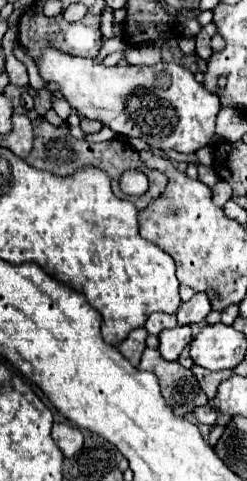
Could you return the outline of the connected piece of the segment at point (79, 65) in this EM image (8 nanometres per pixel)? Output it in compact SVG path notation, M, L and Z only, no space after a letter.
M50 45L42 49L42 55L36 63L38 63L40 77L48 85L58 85L58 91L70 103L72 109L76 109L88 119L100 121L102 125L110 127L114 133L144 139L154 151L174 149L178 153L196 153L200 147L206 147L210 137L214 135L216 115L220 111L218 97L206 91L188 69L176 63L156 63L150 67L140 67L140 65L106 67L104 63L96 63L96 59L68 55Z

